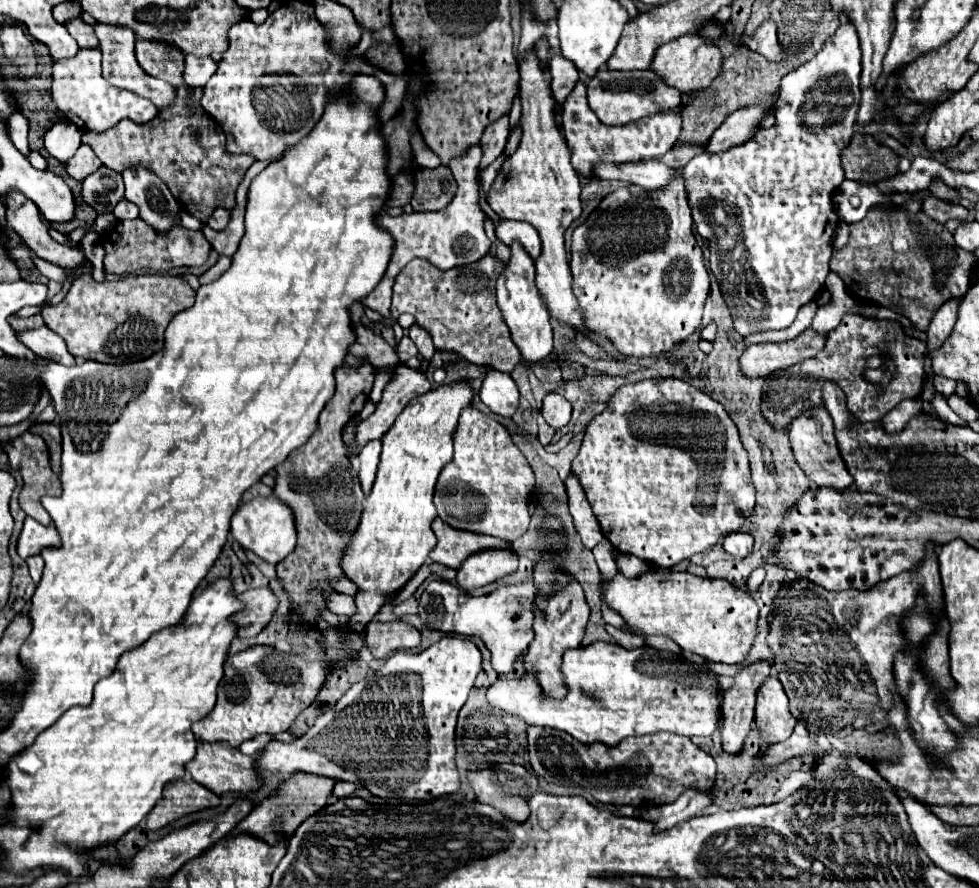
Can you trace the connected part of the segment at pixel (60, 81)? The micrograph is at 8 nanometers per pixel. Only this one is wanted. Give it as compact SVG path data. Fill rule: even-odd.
M79 49L75 57L65 61L55 61L53 65L53 89L51 99L67 115L71 123L75 123L79 129L89 129L103 133L105 129L111 129L121 119L131 119L135 123L151 121L157 115L157 109L145 101L143 97L111 87L101 77L101 49Z

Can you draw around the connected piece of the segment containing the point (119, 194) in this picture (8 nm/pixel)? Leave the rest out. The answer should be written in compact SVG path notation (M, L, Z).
M105 165L83 181L83 199L97 213L111 213L113 207L123 199L123 191L125 189L123 189L121 173Z

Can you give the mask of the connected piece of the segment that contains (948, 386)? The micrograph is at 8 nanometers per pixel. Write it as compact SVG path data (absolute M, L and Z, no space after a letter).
M935 375L933 383L935 383L935 389L937 389L941 395L945 395L945 397L953 395L955 389L957 389L957 381L951 381L951 379L945 379L945 377L939 377L939 375Z

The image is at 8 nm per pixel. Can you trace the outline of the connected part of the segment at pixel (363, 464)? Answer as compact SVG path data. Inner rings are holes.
M371 441L357 455L357 459L359 459L359 481L361 481L365 495L371 493L371 487L373 487L373 481L375 481L375 475L377 475L379 453L381 453L381 441Z

